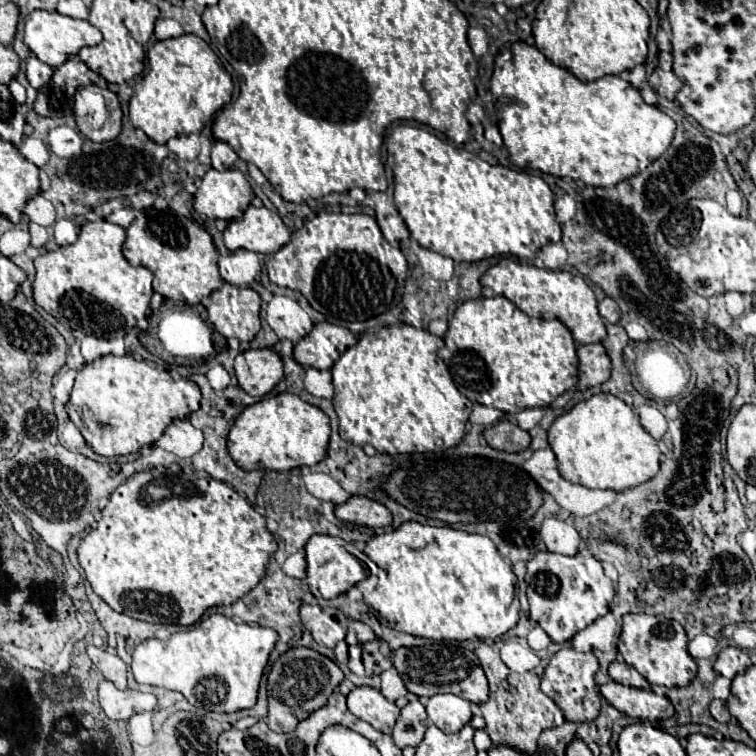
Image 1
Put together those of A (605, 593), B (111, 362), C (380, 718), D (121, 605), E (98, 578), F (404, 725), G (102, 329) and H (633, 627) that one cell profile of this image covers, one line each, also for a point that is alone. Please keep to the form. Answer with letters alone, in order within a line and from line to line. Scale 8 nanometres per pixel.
A
B
C
D E
F
G
H

